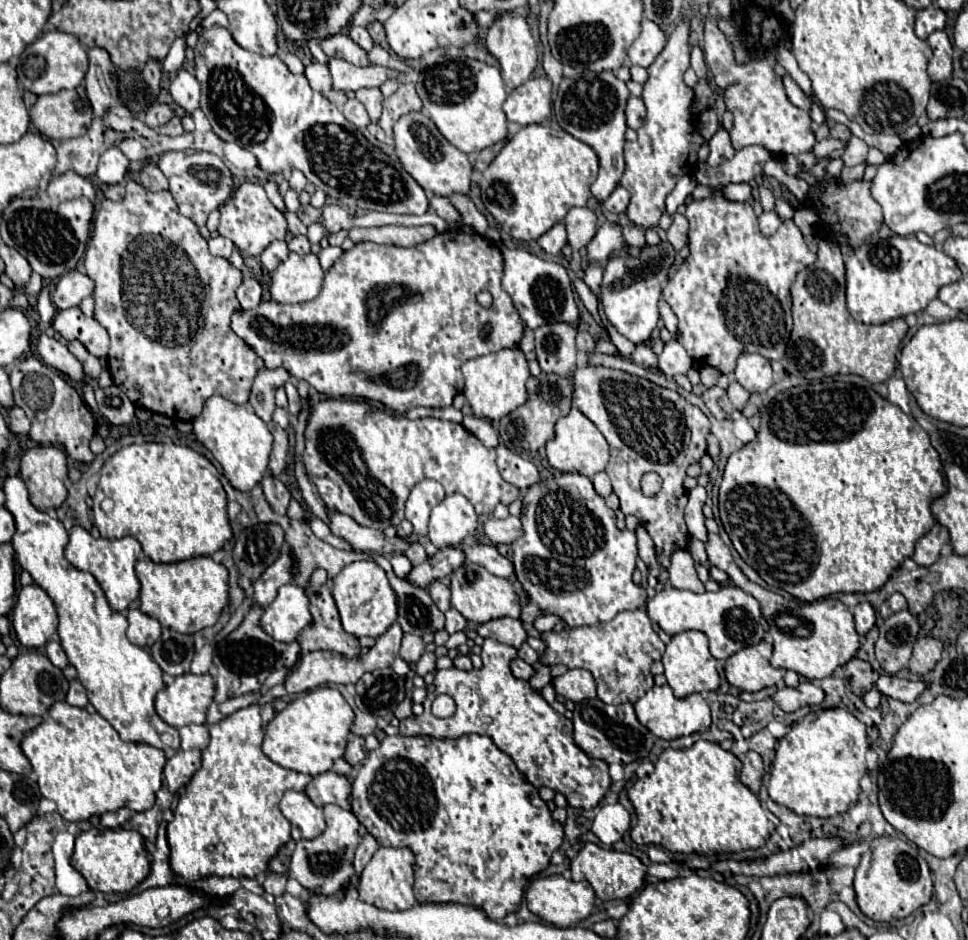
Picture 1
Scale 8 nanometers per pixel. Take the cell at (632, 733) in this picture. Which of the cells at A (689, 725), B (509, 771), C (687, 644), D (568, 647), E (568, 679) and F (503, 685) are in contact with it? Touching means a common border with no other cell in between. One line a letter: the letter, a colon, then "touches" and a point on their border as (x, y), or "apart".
A: touches (642, 723)
B: apart
C: apart
D: touches (614, 704)
E: touches (586, 698)
F: touches (583, 749)

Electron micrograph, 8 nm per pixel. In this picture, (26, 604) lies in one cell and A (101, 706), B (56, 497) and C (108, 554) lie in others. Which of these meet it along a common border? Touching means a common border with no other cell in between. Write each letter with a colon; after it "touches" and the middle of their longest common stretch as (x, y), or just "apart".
A: touches (52, 603)
B: apart
C: apart

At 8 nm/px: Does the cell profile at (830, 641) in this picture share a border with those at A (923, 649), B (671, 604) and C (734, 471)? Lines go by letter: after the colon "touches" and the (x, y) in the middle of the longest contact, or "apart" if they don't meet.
A: apart
B: touches (750, 595)
C: touches (806, 602)

